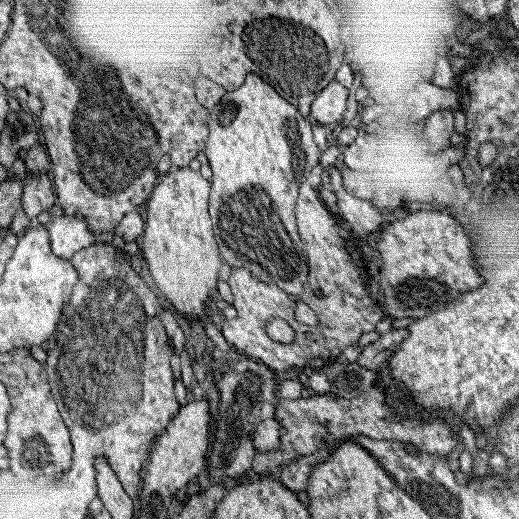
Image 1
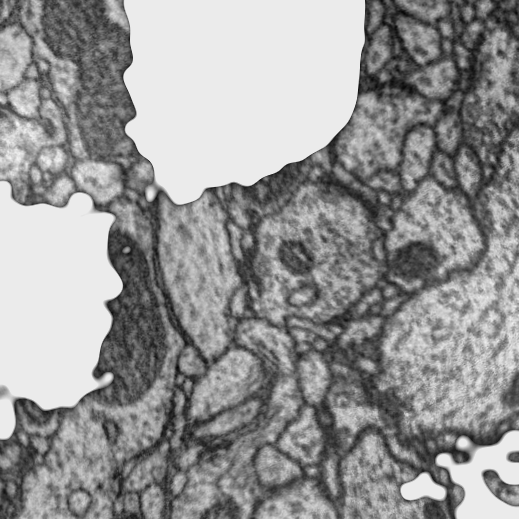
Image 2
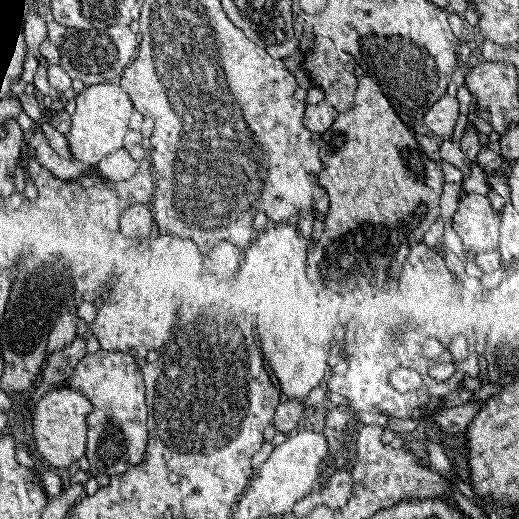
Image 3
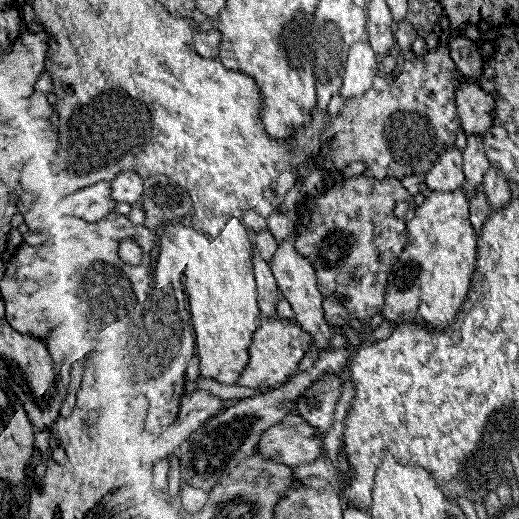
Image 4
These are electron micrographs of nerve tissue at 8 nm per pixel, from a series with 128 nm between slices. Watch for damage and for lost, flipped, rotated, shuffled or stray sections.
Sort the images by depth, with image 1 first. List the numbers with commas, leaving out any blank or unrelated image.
1, 3, 2, 4

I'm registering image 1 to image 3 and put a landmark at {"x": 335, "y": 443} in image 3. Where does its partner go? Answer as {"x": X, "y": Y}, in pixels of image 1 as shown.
{"x": 240, "y": 392}

